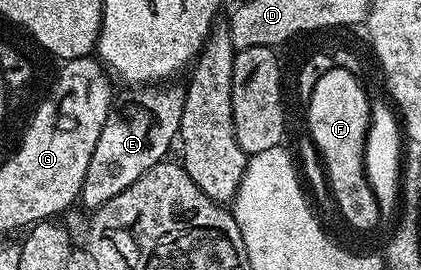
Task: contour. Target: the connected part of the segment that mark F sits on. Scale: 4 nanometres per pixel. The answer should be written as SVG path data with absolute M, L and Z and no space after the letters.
M336 67L322 75L307 96L307 128L311 131L311 140L315 143L320 158L323 159L323 168L327 171L327 184L331 187L331 196L335 199L335 204L339 207L344 222L359 232L367 232L370 228L380 226L381 219L377 198L374 197L373 190L370 189L370 183L366 178L365 162L363 161L367 128L370 126L371 120L369 92L368 89L365 90L359 85L359 81L361 80L358 75Z

